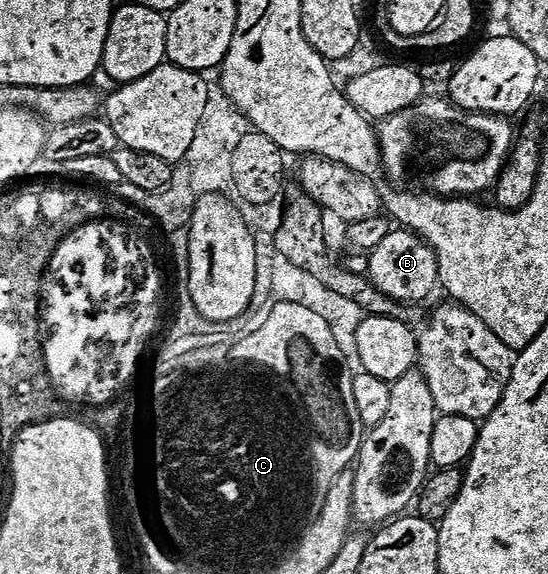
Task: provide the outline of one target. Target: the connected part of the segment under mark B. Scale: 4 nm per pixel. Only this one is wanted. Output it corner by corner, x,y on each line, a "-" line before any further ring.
392,229
387,237
370,252
366,274
373,285
397,302
419,305
439,287
439,266
431,246
413,231

